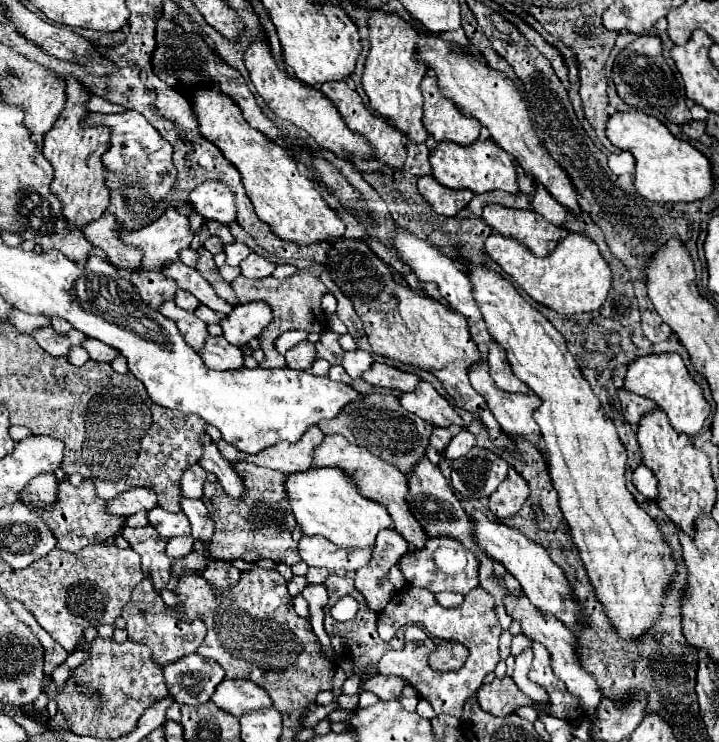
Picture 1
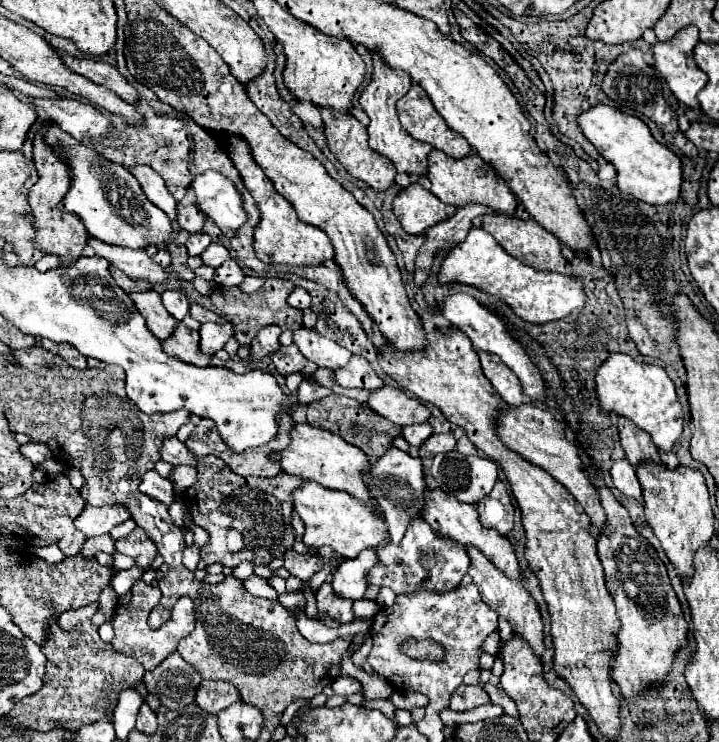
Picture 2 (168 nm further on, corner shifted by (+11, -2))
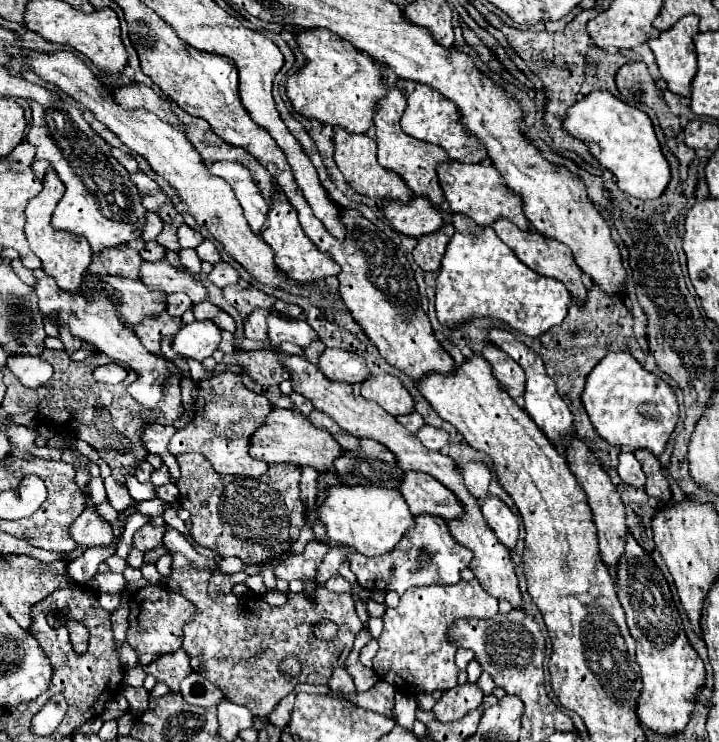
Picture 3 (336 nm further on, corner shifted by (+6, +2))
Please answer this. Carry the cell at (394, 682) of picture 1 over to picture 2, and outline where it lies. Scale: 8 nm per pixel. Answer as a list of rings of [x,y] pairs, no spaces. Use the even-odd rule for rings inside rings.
[[[340,676],[336,680],[332,680],[332,688],[336,694],[342,694],[342,696],[350,696],[352,694],[352,688],[362,688],[362,684],[356,680],[356,678],[348,678],[348,676]]]

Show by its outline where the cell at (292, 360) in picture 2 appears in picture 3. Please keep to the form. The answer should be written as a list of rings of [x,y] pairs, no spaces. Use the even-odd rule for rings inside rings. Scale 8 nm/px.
[[[253,350],[253,352],[233,352],[225,354],[223,362],[215,366],[215,372],[233,372],[237,368],[245,372],[253,382],[261,386],[279,386],[289,378],[289,372],[279,364],[279,356],[273,350]]]

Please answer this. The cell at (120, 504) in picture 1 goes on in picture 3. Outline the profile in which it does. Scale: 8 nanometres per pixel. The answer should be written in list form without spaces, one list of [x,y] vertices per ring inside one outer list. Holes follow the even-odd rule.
[[[85,508],[81,512],[81,516],[73,522],[73,526],[69,528],[71,538],[79,544],[79,546],[107,546],[113,542],[113,532],[111,532],[111,524],[107,520],[103,520],[95,508]]]

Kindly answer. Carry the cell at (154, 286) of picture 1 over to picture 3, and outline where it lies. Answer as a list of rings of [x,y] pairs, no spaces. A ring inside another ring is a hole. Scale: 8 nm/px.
[[[127,244],[125,246],[113,246],[113,248],[105,248],[99,254],[107,274],[113,276],[123,276],[123,278],[139,278],[139,268],[143,258],[139,256],[137,250],[131,250]]]

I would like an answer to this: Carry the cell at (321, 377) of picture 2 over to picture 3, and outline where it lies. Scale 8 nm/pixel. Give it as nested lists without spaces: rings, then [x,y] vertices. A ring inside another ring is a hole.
[[[314,342],[308,347],[304,348],[305,356],[312,364],[318,366],[319,356],[321,356],[323,350],[325,350],[326,346],[321,342]]]

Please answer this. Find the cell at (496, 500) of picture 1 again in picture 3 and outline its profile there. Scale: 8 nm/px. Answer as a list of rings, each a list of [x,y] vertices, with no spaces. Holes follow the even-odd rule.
[[[485,498],[481,512],[489,526],[495,530],[501,544],[513,550],[519,536],[519,518],[499,498]]]

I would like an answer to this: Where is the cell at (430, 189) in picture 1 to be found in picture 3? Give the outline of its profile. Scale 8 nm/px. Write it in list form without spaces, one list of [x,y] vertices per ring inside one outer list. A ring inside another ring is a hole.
[[[415,196],[409,204],[389,202],[385,204],[383,214],[395,232],[411,238],[431,234],[445,224],[439,208],[431,202],[425,202],[423,196]]]

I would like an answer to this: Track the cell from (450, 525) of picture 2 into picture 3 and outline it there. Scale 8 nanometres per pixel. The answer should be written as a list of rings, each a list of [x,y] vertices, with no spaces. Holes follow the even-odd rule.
[[[405,472],[399,492],[415,516],[435,514],[451,520],[463,514],[459,500],[449,494],[449,490],[441,482],[429,478],[423,472]]]

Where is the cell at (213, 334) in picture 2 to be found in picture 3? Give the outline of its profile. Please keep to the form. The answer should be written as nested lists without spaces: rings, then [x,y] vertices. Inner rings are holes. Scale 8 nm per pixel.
[[[195,320],[193,324],[183,326],[175,338],[173,338],[173,350],[175,354],[191,360],[205,360],[211,356],[221,342],[221,330],[217,324],[209,320]]]

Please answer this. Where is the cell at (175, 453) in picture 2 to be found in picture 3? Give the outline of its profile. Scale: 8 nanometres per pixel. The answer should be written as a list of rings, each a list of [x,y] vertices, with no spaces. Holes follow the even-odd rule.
[[[145,424],[141,428],[141,440],[143,440],[143,446],[145,450],[157,454],[169,468],[169,474],[172,477],[172,483],[176,484],[179,478],[179,466],[177,466],[177,460],[173,454],[169,454],[167,450],[167,444],[169,444],[169,438],[175,434],[175,428],[173,426],[163,426],[163,424]]]

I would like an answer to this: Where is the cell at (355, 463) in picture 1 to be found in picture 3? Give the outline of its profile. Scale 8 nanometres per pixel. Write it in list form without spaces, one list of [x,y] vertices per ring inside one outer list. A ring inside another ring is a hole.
[[[277,408],[269,412],[269,418],[251,434],[251,444],[249,444],[249,456],[255,460],[263,462],[291,462],[297,466],[313,466],[317,472],[329,472],[329,466],[333,464],[335,458],[343,454],[341,446],[327,434],[327,430],[315,428],[299,410],[291,408]]]

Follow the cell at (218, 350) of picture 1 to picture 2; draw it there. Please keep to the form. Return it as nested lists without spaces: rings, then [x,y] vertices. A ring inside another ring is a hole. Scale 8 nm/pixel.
[[[182,322],[178,324],[176,332],[162,340],[162,348],[170,356],[178,356],[182,362],[194,364],[194,366],[210,366],[210,358],[206,354],[200,354],[200,336],[194,330],[188,330]]]

